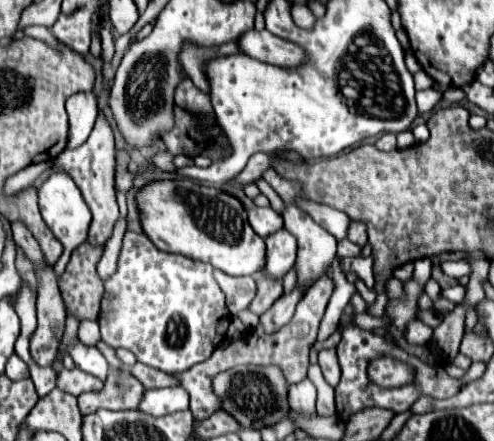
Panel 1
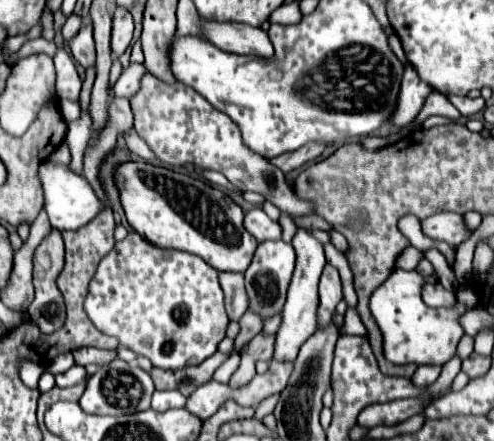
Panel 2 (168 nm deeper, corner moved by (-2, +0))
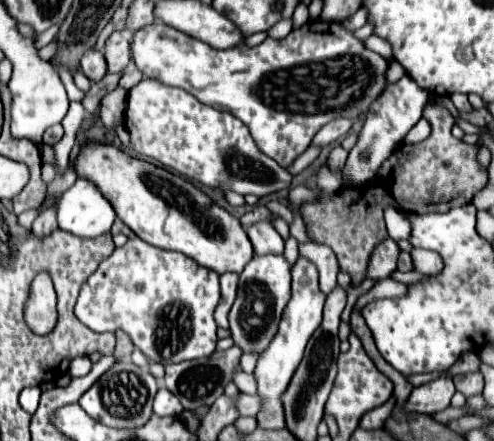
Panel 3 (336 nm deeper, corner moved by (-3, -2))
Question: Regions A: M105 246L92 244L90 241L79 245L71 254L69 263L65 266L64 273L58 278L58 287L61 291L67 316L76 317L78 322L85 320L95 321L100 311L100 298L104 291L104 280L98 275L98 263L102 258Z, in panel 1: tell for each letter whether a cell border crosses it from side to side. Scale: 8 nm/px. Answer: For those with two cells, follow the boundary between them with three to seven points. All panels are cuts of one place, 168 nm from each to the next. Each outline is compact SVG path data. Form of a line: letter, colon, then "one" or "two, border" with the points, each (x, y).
A: one

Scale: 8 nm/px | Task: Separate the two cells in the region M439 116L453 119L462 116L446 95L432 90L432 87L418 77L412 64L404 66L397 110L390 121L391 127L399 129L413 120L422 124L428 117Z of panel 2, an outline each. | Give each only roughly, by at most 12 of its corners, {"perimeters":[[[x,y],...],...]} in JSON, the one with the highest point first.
{"perimeters":[[[404,66],[397,110],[399,129],[416,120],[432,87]],[[431,90],[416,120],[428,117],[453,119],[462,116],[446,95]]]}

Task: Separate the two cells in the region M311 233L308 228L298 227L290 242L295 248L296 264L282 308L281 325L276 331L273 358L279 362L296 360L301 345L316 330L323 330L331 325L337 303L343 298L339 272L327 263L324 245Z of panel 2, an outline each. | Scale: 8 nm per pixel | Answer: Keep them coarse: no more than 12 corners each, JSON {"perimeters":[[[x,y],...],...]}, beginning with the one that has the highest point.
{"perimeters":[[[298,227],[273,358],[296,360],[317,330],[324,245]],[[325,265],[318,286],[317,330],[331,325],[343,298],[339,272]]]}

